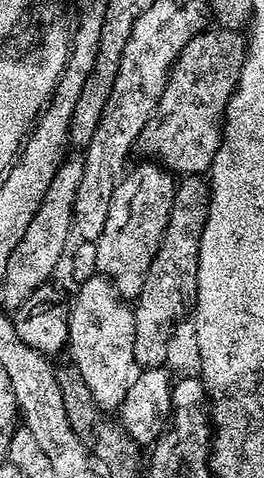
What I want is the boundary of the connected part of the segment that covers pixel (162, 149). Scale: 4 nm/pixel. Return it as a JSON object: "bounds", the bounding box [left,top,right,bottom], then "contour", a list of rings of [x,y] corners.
{"bounds":[138,28,245,175],"contour":[[[205,28],[174,60],[166,86],[138,139],[144,156],[154,156],[173,175],[207,175],[222,137],[222,108],[232,95],[244,63],[245,39],[239,30]]]}

